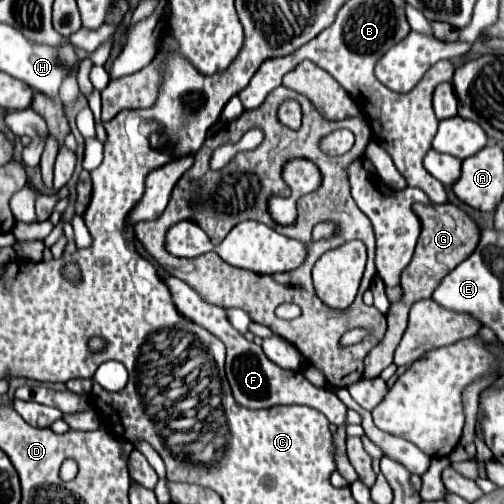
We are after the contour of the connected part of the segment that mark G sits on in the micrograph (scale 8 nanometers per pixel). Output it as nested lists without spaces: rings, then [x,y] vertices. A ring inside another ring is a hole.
[[[444,203],[444,205],[412,205],[412,211],[418,215],[422,223],[422,233],[414,251],[412,261],[400,275],[400,285],[404,289],[402,301],[394,303],[388,313],[388,331],[386,331],[386,367],[394,359],[394,351],[406,331],[408,323],[408,311],[416,301],[430,299],[432,291],[440,285],[440,277],[444,277],[448,271],[452,271],[458,263],[462,263],[466,257],[472,255],[472,251],[478,245],[480,229],[478,225],[456,205]]]

